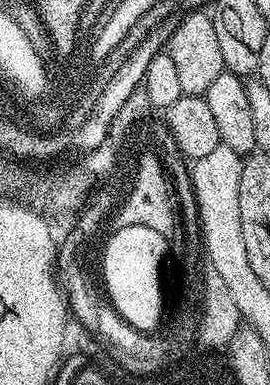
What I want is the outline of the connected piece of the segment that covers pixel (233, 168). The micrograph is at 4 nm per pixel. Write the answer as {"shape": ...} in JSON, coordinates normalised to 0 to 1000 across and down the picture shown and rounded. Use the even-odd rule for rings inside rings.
{"shape":[[[815,382],[759,403],[752,413],[722,418],[707,434],[707,473],[733,522],[744,631],[763,675],[770,668],[781,683],[778,696],[815,717],[907,688],[915,704],[937,709],[937,691],[893,613],[885,561],[885,465],[896,421],[889,400]]]}

